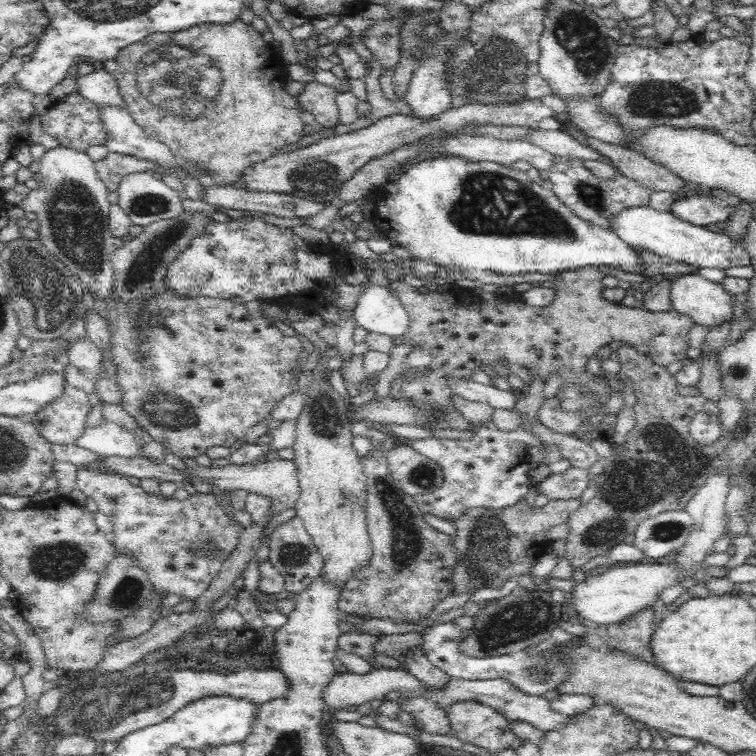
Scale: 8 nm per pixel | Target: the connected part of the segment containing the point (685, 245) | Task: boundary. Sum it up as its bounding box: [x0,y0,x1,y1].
[614,206,752,272]

